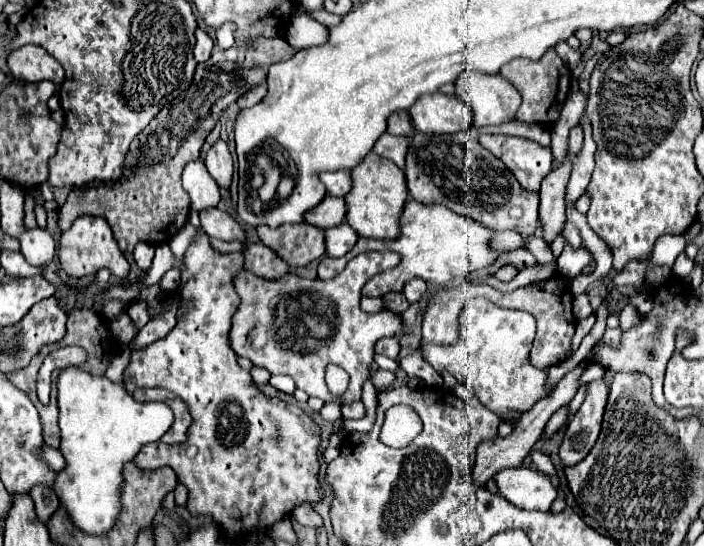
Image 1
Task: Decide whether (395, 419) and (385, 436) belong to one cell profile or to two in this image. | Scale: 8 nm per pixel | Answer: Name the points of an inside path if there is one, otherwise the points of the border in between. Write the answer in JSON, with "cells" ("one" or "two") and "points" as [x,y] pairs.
{"cells":"one","points":[[390,428]]}

